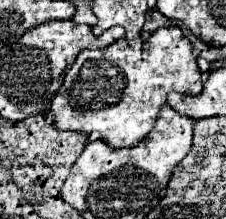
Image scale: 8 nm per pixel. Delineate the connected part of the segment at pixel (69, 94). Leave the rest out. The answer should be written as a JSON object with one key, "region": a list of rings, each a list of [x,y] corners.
{"region":[[[177,26],[161,28],[159,34],[163,34],[163,44],[157,40],[157,44],[147,50],[147,56],[141,54],[141,64],[129,74],[131,78],[135,76],[135,80],[127,86],[115,82],[115,78],[111,80],[111,74],[107,72],[107,48],[83,50],[67,70],[61,88],[51,100],[55,126],[59,130],[77,130],[99,136],[113,148],[129,148],[141,142],[153,130],[169,92],[175,90],[189,96],[201,94],[201,70],[187,36]]]}

